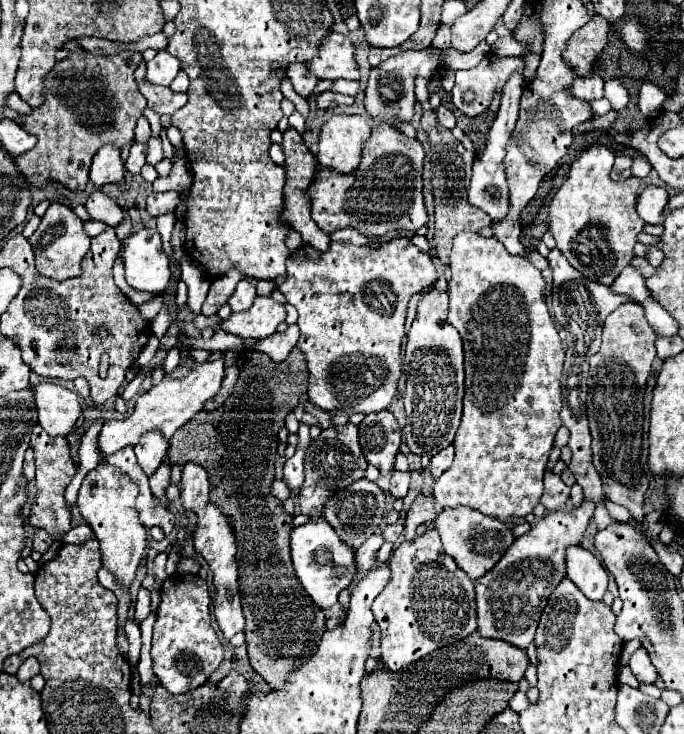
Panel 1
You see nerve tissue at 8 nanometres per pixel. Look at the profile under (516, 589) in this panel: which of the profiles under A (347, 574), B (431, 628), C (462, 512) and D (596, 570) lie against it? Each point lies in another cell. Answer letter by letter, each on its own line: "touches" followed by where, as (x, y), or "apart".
A: apart
B: touches (475, 605)
C: touches (498, 560)
D: touches (564, 555)

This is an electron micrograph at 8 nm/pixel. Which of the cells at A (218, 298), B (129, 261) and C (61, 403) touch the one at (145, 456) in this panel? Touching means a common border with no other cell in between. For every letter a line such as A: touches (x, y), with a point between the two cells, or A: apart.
A: apart
B: apart
C: apart

